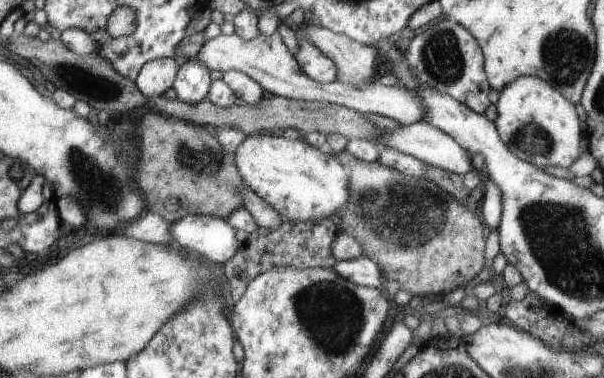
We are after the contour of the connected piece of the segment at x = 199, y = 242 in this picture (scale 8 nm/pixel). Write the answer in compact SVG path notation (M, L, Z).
M186 214L182 219L169 223L173 244L195 252L212 263L222 264L235 252L235 229L231 228L223 219L209 215Z

